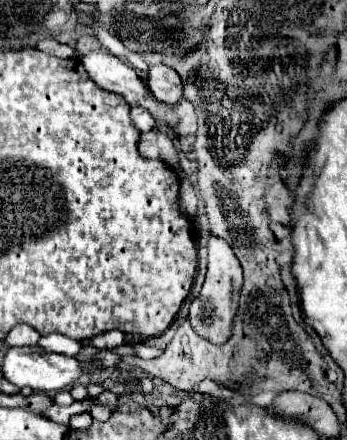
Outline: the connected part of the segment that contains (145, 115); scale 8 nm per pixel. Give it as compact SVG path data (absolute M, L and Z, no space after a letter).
M131 106L131 122L137 126L137 130L141 132L149 132L155 128L155 120L149 114L149 110L145 110L143 106Z

